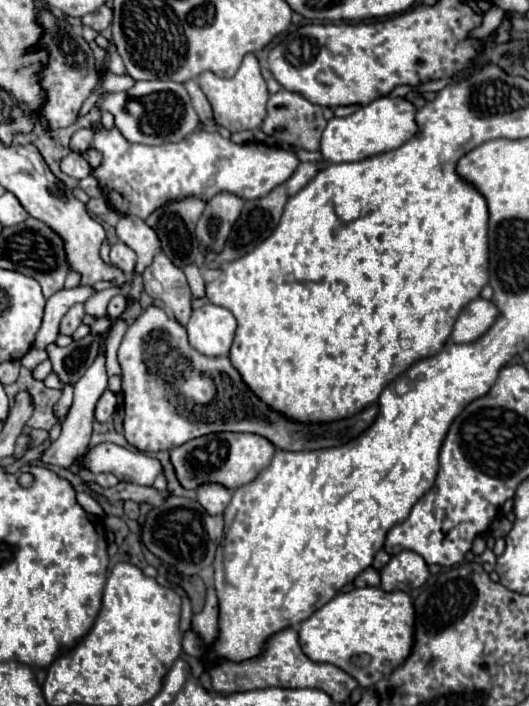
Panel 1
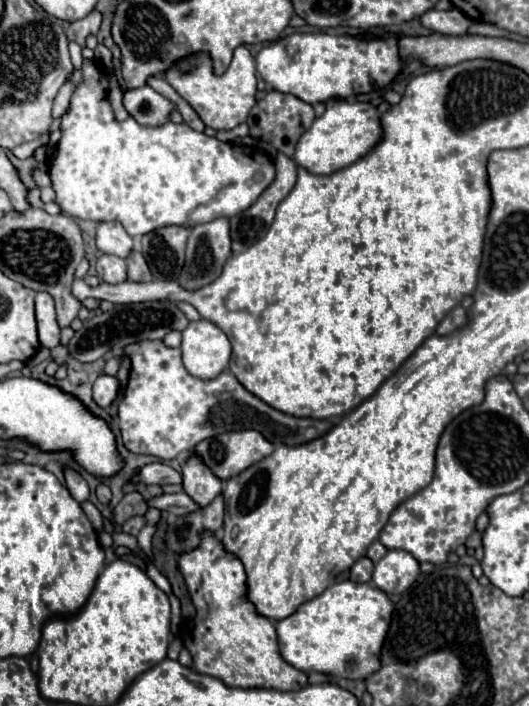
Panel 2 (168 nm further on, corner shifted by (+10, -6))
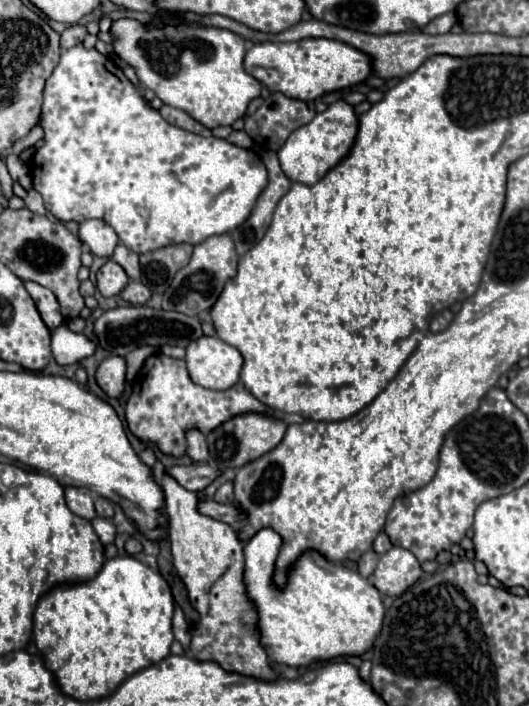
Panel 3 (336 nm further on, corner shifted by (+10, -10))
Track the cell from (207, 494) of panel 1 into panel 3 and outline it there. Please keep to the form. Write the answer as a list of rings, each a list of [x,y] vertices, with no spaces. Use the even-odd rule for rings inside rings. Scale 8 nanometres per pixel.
[[[188,431],[186,433],[188,439],[188,457],[194,463],[208,463],[208,447],[206,447],[206,437],[200,431]]]

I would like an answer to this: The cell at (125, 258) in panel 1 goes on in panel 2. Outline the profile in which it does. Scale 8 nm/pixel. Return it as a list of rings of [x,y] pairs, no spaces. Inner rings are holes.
[[[102,255],[96,263],[98,277],[104,283],[122,283],[126,281],[126,263],[116,255]]]

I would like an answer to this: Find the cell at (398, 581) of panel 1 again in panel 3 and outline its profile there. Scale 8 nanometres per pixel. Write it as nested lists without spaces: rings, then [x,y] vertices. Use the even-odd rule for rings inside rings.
[[[392,547],[388,553],[384,553],[378,561],[378,567],[374,571],[374,587],[382,595],[398,597],[408,587],[412,587],[422,575],[418,559],[402,547]]]

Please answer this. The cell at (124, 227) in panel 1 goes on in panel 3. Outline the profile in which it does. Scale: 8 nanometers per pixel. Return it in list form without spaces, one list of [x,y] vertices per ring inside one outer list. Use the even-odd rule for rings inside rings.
[[[88,219],[80,223],[80,241],[90,247],[90,251],[98,257],[112,257],[112,251],[120,243],[116,231],[100,219]]]

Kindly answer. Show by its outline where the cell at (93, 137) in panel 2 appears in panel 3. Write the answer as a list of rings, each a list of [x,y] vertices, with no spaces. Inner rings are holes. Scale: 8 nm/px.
[[[76,45],[68,51],[62,53],[60,57],[60,63],[56,65],[54,73],[50,75],[50,79],[46,81],[46,89],[44,89],[44,105],[42,105],[42,117],[40,117],[40,125],[44,127],[44,145],[36,151],[36,155],[32,157],[32,177],[34,177],[34,189],[42,195],[44,203],[46,203],[46,209],[60,221],[76,221],[76,223],[82,223],[84,219],[102,219],[106,221],[108,225],[114,227],[114,231],[118,233],[120,241],[136,251],[136,253],[146,253],[146,251],[154,251],[158,247],[166,247],[170,243],[190,243],[190,245],[196,245],[200,241],[204,241],[206,237],[210,235],[220,235],[220,233],[230,233],[232,229],[240,227],[260,191],[264,191],[264,183],[268,183],[268,173],[266,173],[266,167],[264,163],[260,161],[260,157],[254,153],[254,151],[248,151],[248,149],[242,149],[242,147],[236,147],[232,143],[228,143],[226,139],[216,139],[216,137],[200,137],[196,133],[190,133],[190,131],[184,131],[176,125],[170,125],[166,119],[160,117],[158,111],[146,107],[144,103],[144,97],[142,97],[142,91],[136,89],[128,79],[126,75],[122,73],[122,69],[118,65],[114,65],[114,61],[110,57],[104,57],[102,53],[98,53],[96,49],[84,49],[82,45]]]

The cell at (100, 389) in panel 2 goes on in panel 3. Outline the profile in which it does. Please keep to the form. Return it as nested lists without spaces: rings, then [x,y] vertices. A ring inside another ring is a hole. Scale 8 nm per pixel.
[[[108,357],[102,361],[102,365],[96,371],[96,383],[110,399],[116,399],[124,391],[124,375],[126,375],[124,359]]]

